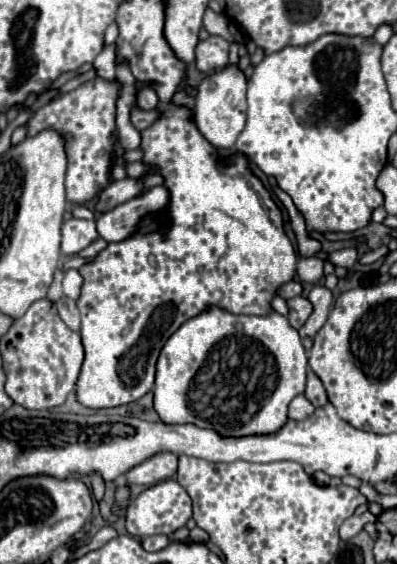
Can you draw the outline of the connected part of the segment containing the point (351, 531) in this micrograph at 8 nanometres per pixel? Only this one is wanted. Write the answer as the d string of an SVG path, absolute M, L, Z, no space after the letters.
M365 511L363 515L353 515L353 517L349 517L341 527L339 527L339 537L343 539L343 541L349 541L351 537L355 537L359 531L363 531L363 527L367 525L367 523L375 523L377 521L377 517L371 513L371 511Z

